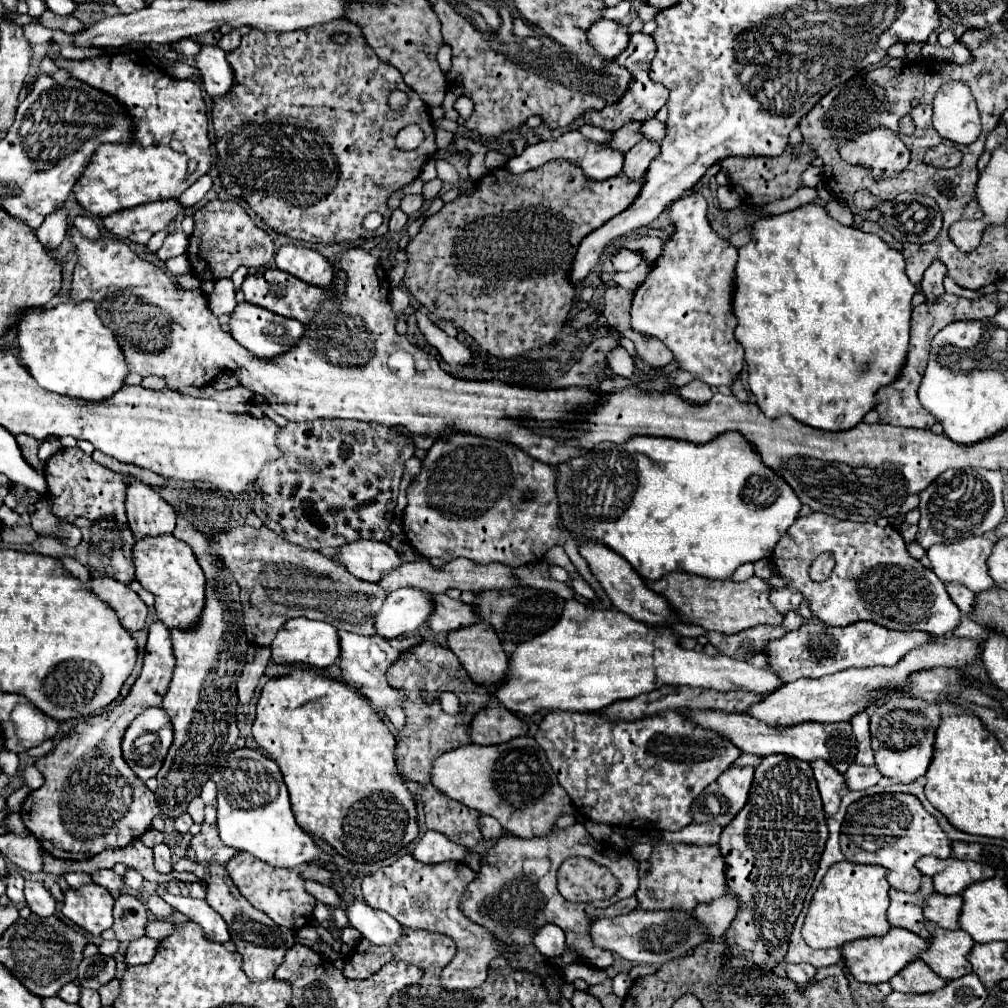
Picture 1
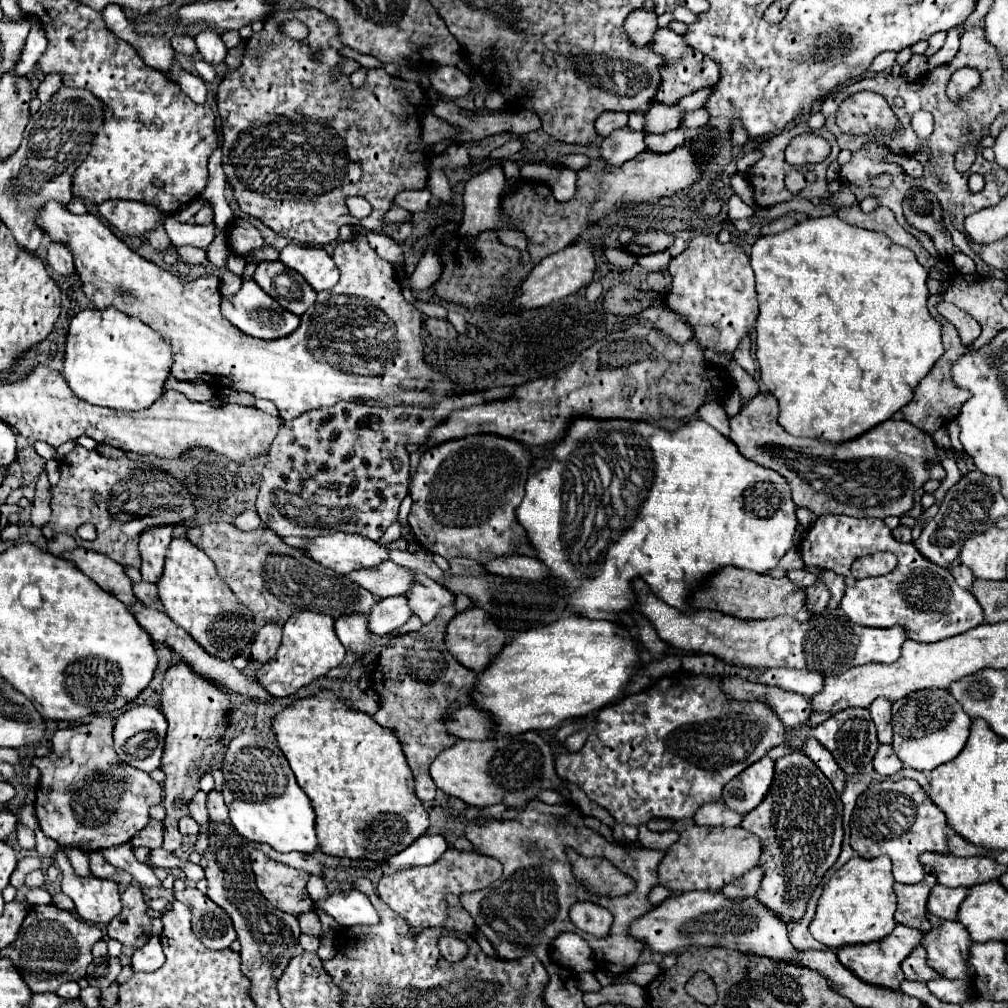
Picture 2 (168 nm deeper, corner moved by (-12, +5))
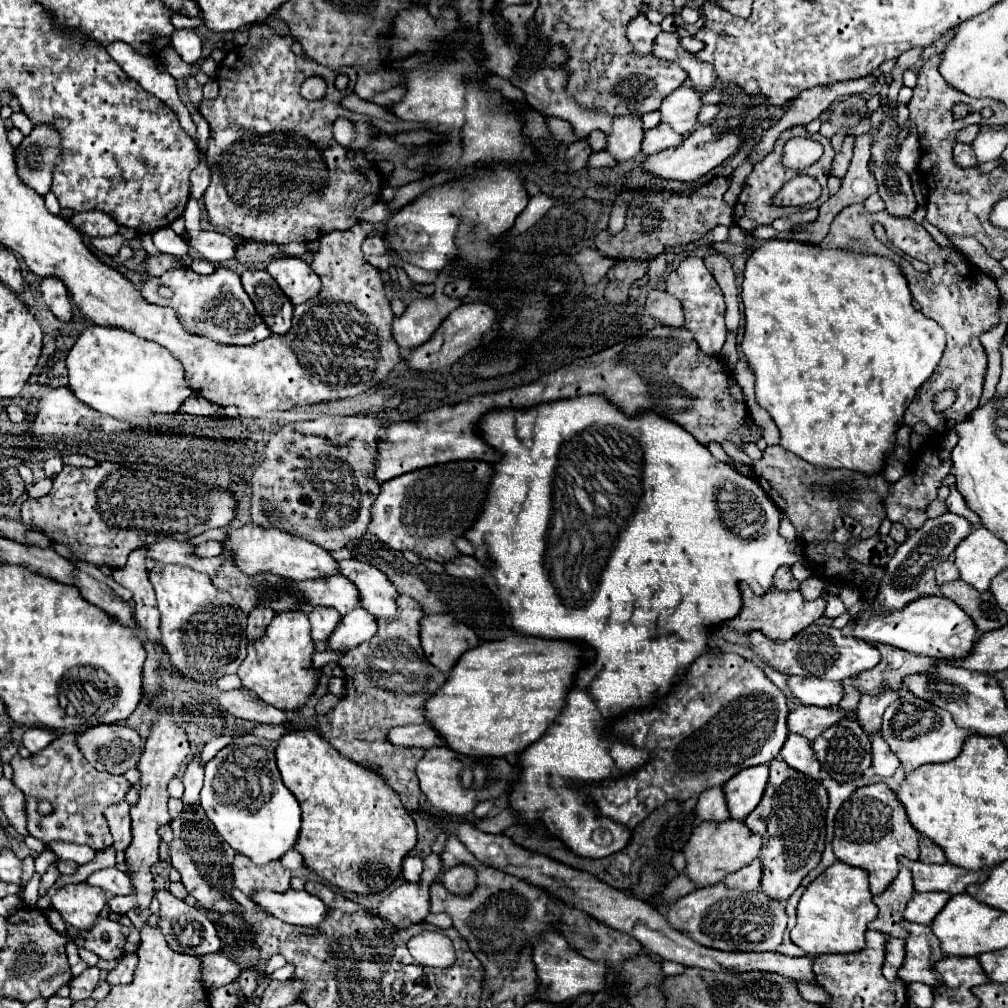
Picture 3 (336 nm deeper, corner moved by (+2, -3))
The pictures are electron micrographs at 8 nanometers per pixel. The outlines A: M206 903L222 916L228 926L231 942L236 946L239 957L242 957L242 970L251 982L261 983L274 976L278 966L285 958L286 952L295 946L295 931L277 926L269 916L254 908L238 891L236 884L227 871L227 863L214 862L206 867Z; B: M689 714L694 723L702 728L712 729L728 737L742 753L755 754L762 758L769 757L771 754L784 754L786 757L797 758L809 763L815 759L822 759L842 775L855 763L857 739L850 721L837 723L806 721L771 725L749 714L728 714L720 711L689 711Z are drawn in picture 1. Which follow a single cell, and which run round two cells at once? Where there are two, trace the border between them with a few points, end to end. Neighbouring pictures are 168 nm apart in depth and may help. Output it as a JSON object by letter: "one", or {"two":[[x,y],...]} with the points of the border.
{"A":"one","B":"one"}

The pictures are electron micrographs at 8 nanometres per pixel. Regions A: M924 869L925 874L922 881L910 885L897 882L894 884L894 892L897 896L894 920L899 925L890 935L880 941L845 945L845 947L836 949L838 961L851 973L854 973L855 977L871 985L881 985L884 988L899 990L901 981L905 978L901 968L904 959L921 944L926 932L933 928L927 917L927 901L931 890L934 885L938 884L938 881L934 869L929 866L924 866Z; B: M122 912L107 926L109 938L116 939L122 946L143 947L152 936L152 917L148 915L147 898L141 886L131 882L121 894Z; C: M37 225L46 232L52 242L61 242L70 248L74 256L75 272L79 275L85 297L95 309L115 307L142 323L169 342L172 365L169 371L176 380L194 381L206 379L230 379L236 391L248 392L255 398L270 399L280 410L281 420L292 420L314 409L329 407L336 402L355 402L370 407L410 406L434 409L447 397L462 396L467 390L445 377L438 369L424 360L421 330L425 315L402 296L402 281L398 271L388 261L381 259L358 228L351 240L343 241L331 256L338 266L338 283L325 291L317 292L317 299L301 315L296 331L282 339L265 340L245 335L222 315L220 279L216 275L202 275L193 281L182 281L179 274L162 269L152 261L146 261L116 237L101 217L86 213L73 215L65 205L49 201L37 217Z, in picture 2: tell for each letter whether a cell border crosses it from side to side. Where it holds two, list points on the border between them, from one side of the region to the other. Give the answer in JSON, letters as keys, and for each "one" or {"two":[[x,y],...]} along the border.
{"A":{"two":[[899,924],[917,928],[924,934]]},"B":"one","C":"one"}

